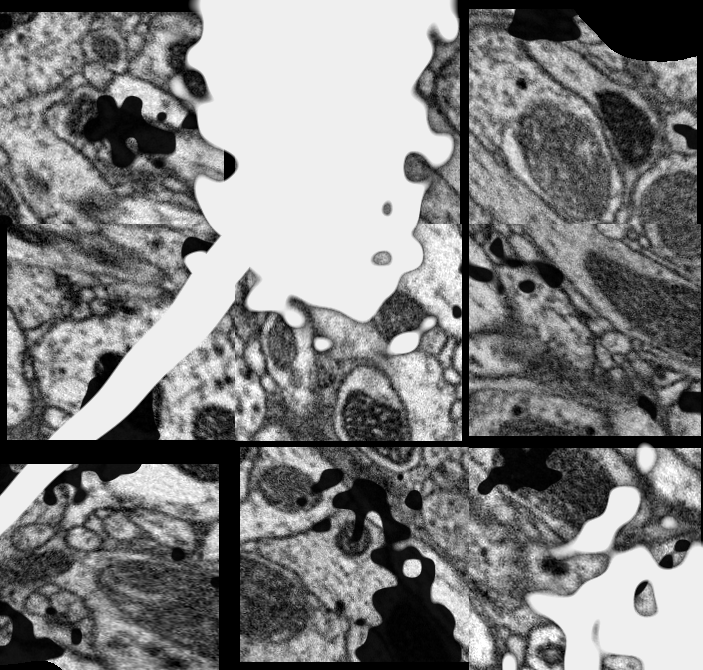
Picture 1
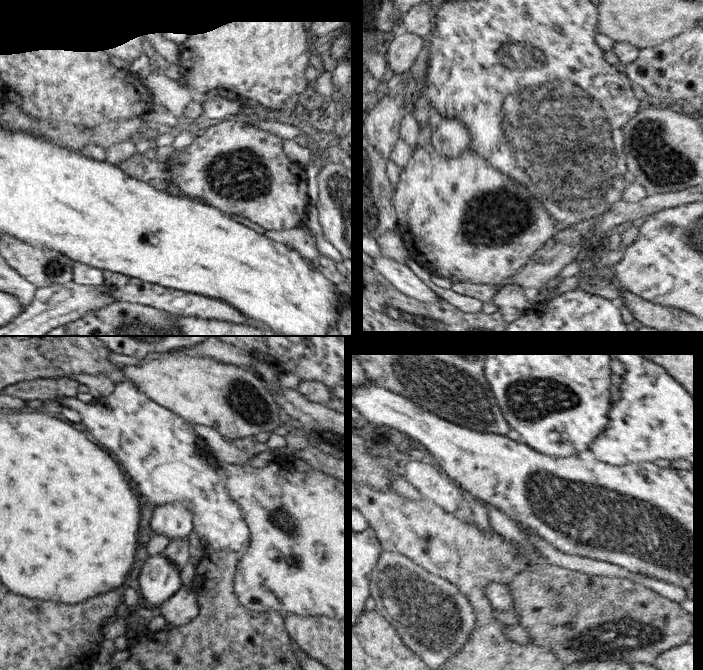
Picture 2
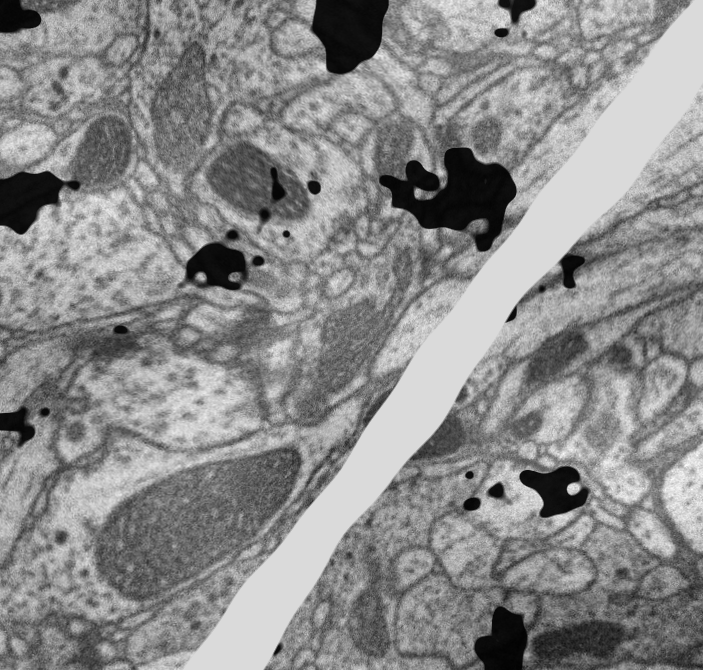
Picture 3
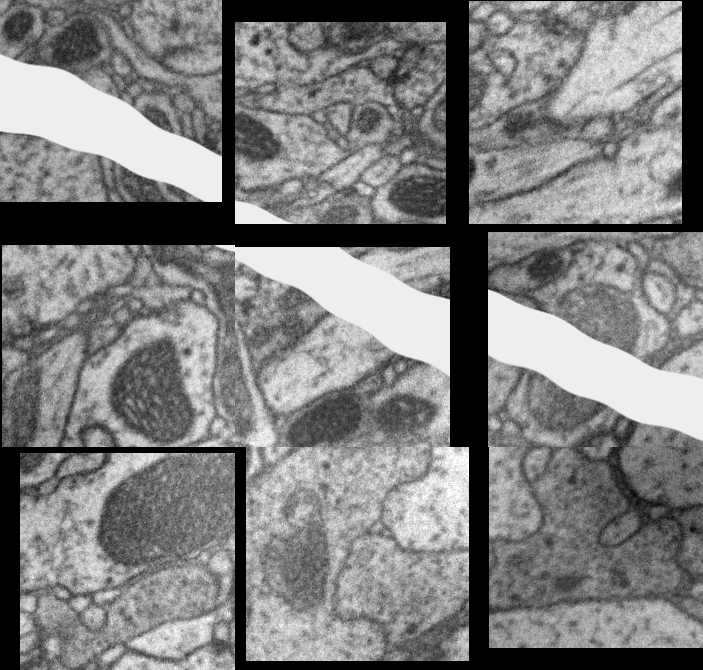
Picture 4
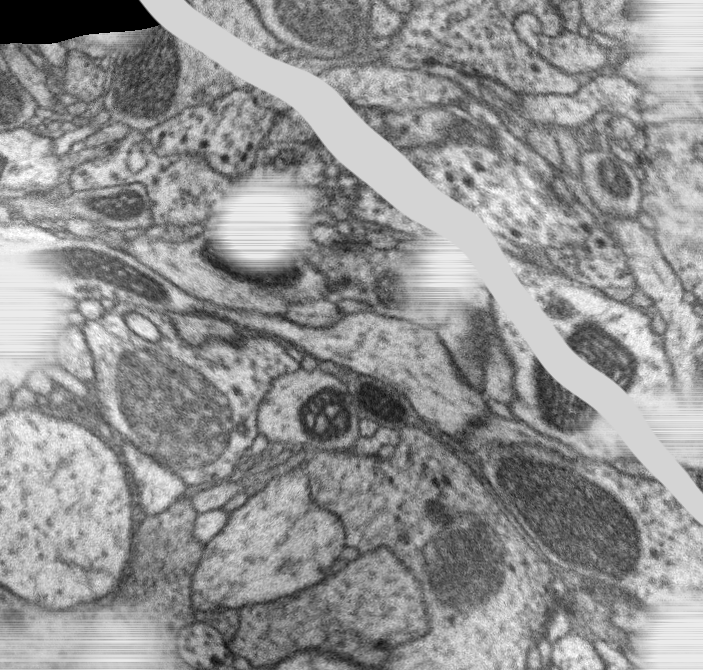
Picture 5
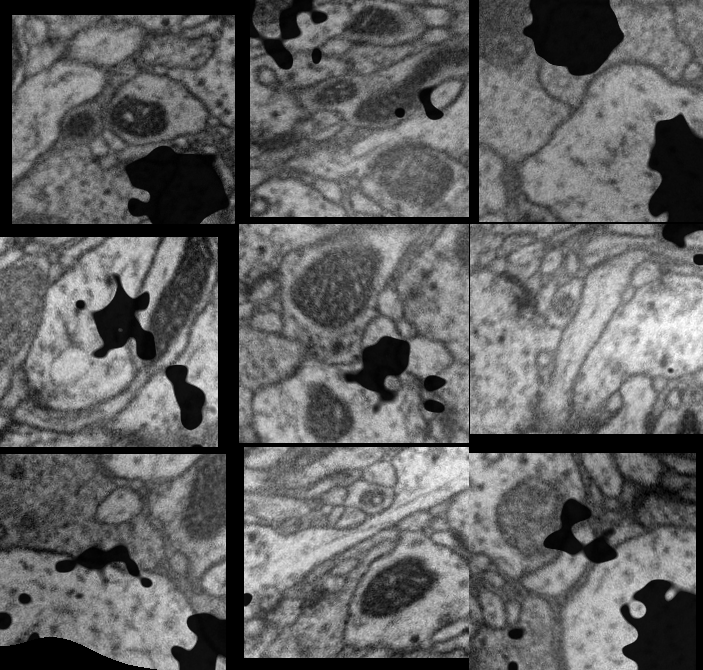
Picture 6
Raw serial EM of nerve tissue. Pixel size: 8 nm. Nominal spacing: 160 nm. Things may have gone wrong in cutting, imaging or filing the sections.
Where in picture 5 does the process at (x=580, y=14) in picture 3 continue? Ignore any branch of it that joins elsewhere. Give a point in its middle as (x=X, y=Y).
(x=81, y=77)

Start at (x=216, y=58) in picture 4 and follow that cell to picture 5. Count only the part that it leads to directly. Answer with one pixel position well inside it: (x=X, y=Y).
(x=616, y=95)

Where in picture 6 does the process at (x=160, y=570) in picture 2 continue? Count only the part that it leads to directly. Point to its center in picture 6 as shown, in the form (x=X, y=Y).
(x=554, y=580)

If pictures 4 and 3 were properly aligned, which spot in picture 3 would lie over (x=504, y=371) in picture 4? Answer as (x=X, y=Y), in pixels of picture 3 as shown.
(x=544, y=415)

